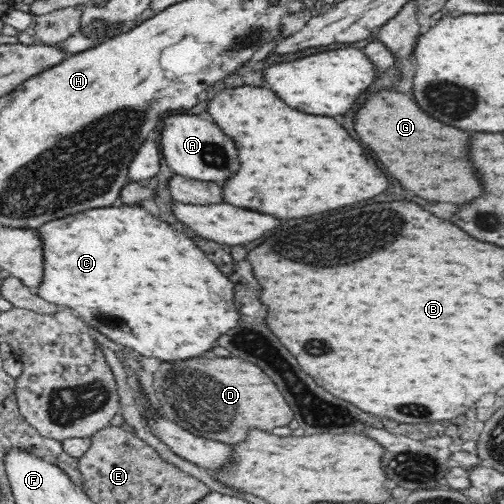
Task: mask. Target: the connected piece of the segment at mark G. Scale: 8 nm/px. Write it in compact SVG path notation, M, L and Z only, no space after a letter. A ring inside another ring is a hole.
M378 90L368 94L360 108L354 112L354 130L364 146L376 152L388 174L402 182L404 190L410 190L424 200L452 204L464 204L482 194L482 186L466 158L468 132L450 128L424 114L406 94L396 90ZM416 164L420 168L414 168Z

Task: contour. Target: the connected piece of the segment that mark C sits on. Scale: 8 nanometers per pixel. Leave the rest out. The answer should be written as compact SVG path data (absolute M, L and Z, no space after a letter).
M122 203L121 206L109 206L102 208L95 208L77 212L50 222L44 223L37 228L40 240L43 244L43 266L44 278L42 284L35 290L38 297L47 302L56 304L60 308L67 308L84 321L90 328L96 329L100 334L106 338L114 341L122 347L128 347L136 350L138 354L144 356L154 356L161 361L183 361L186 358L194 358L200 356L202 352L210 350L216 342L216 338L224 332L228 332L230 328L234 328L240 322L238 310L232 302L234 298L234 284L216 268L214 262L210 262L206 258L206 254L182 232L172 230L170 223L160 220L158 216L153 215L146 209L134 205L126 205Z

